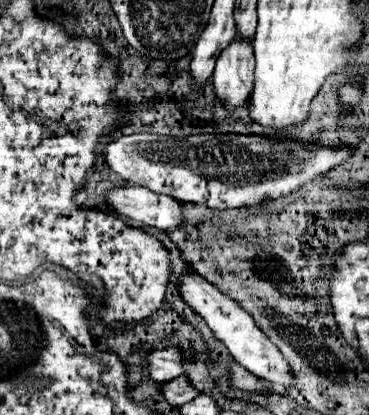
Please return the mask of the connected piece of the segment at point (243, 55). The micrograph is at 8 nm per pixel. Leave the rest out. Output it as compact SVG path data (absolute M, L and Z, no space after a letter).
M233 40L217 58L213 72L213 92L227 110L245 106L253 90L253 46L251 42Z

